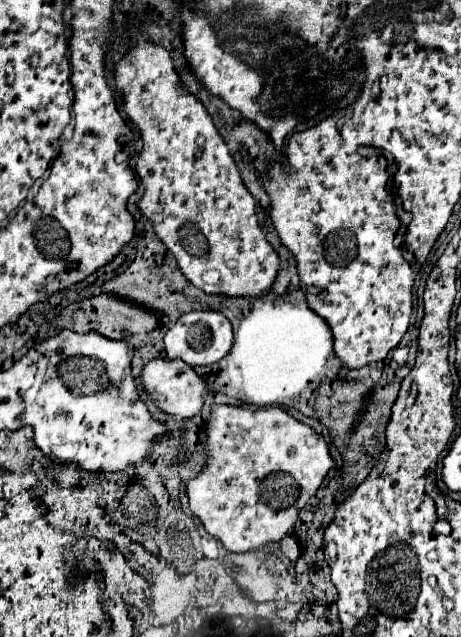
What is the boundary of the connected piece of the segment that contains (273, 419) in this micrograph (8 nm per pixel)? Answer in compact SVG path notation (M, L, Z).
M214 405L210 421L204 423L204 431L208 435L204 443L208 465L194 481L188 483L188 501L206 531L220 539L230 553L254 551L290 535L296 527L298 513L320 489L328 471L336 467L326 439L280 407L248 409L240 405Z

